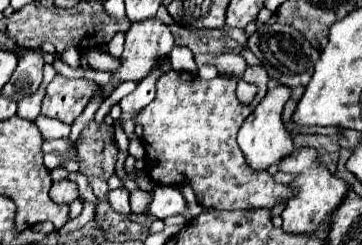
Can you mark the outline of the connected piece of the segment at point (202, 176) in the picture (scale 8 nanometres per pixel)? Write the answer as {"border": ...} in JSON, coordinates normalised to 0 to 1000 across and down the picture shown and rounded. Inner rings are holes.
{"border":[[[685,269],[685,286],[669,310],[680,335],[702,343],[713,359],[713,384],[691,424],[669,424],[652,392],[652,318],[619,318],[597,310],[586,327],[558,327],[552,310],[519,302],[519,294],[453,294],[431,327],[431,392],[425,408],[392,441],[370,473],[370,506],[387,506],[398,522],[398,604],[403,604],[403,694],[409,718],[442,751],[442,759],[503,759],[525,751],[541,784],[547,833],[569,849],[602,849],[602,857],[674,857],[674,849],[751,849],[768,816],[796,816],[807,800],[801,759],[762,751],[751,718],[724,694],[724,710],[702,710],[691,678],[680,678],[680,645],[669,645],[669,612],[657,612],[657,531],[680,473],[713,433],[713,416],[735,384],[740,302],[729,269]]]}

